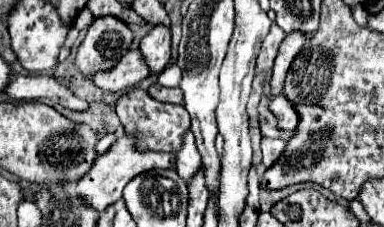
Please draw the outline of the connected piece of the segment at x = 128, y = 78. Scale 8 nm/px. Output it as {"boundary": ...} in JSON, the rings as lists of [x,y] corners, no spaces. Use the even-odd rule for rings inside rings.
{"boundary":[[[127,51],[113,69],[93,73],[91,81],[107,91],[127,91],[145,77],[149,77],[149,67],[141,61],[141,53]]]}

